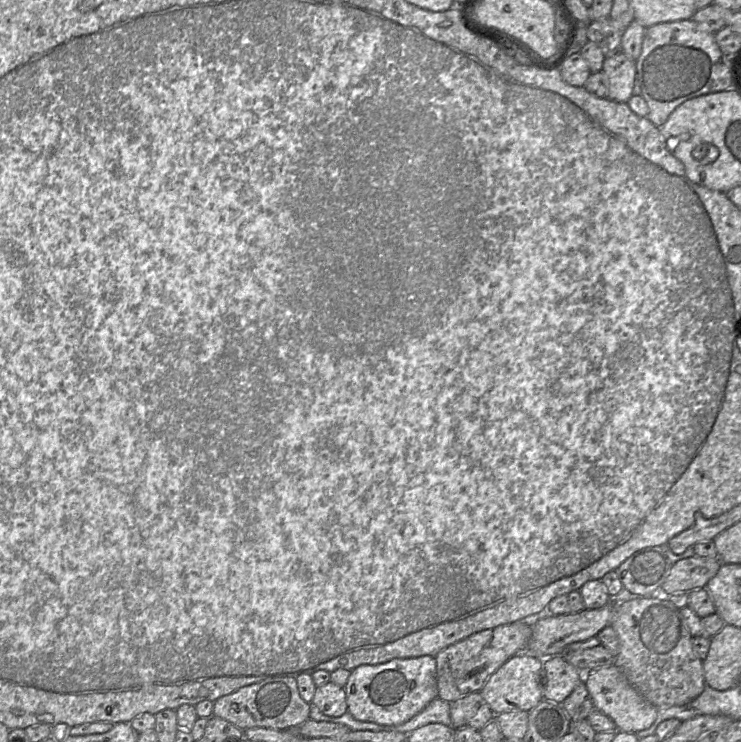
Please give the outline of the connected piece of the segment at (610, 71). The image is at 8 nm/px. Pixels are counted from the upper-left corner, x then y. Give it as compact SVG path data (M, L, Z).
M619 50L605 56L601 68L608 80L607 98L627 103L632 97L636 71L635 61Z

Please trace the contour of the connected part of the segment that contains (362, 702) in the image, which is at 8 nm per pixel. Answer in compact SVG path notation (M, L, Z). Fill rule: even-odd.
M435 657L395 658L377 665L361 665L351 671L344 687L348 713L362 722L400 725L420 713L438 697Z

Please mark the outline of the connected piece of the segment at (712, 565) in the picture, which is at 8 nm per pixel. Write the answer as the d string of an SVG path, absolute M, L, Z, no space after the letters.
M693 556L673 564L661 588L661 594L670 596L675 593L689 593L706 588L721 567L718 558Z

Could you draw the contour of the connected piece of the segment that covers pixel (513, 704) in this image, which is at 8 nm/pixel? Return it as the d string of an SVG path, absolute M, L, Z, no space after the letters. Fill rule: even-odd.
M528 652L518 653L490 676L480 694L495 715L512 710L531 711L544 699L542 671L543 659Z

